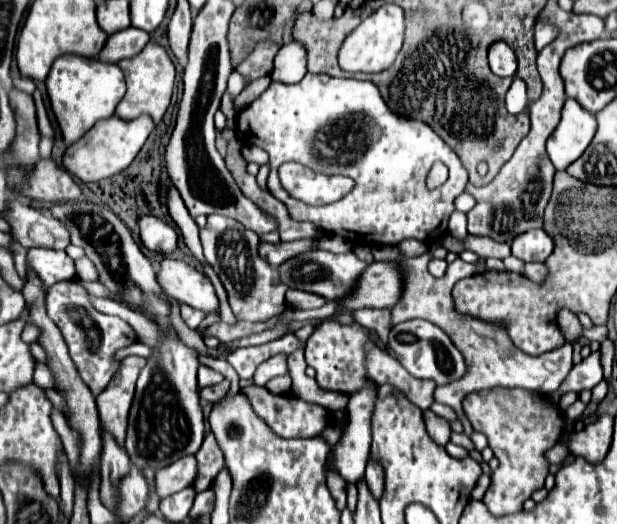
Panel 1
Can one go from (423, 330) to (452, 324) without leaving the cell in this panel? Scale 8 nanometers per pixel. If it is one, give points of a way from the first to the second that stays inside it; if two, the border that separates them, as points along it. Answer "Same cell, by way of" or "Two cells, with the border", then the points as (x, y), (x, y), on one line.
Two cells, with the border (395, 324), (417, 318), (431, 321), (450, 336), (452, 343), (464, 356), (467, 373), (464, 373), (463, 378), (454, 381), (452, 384), (435, 386)

